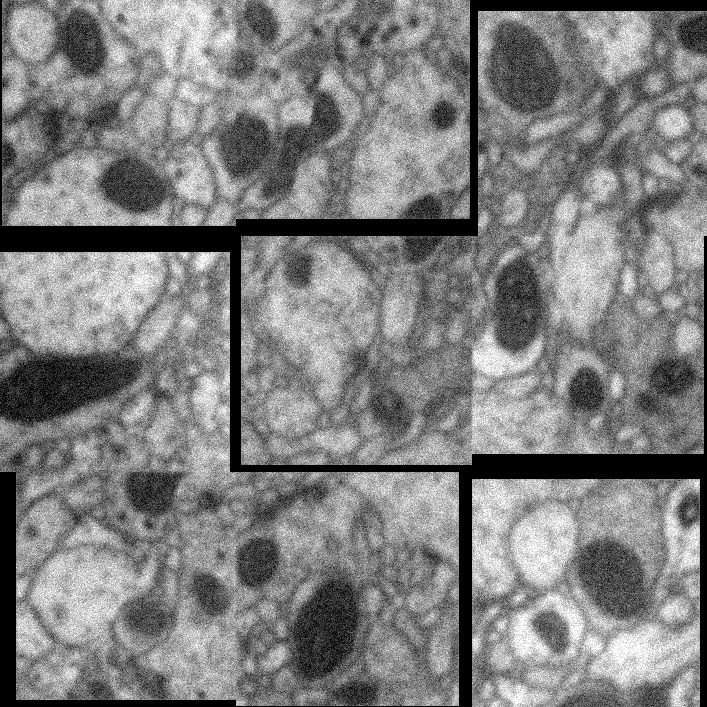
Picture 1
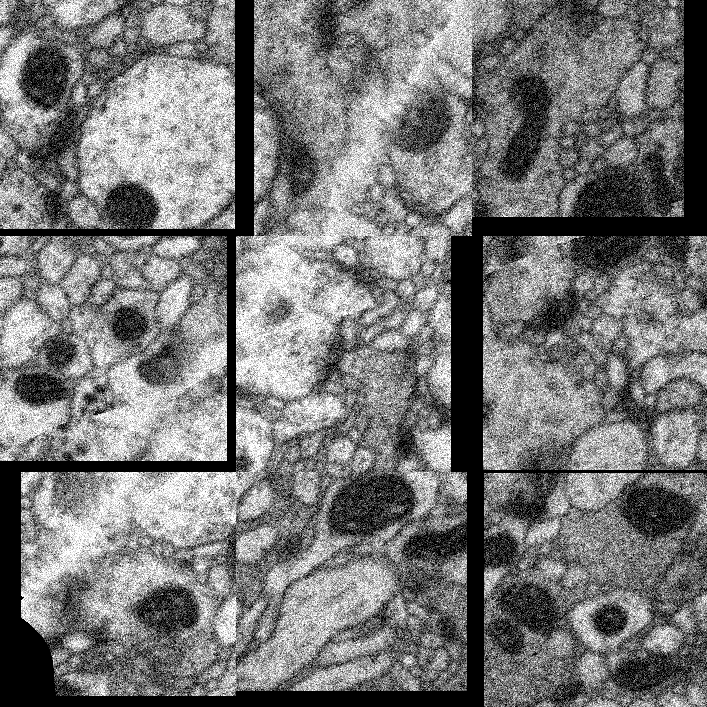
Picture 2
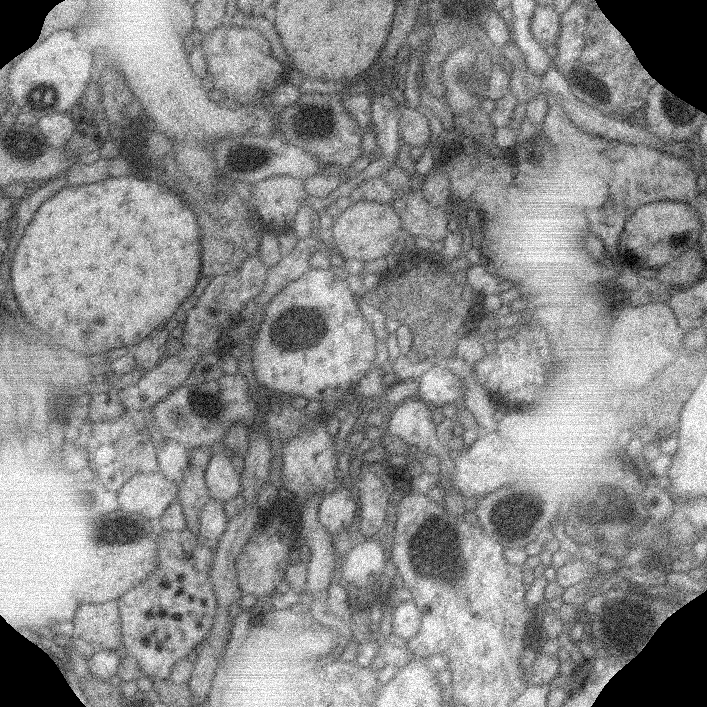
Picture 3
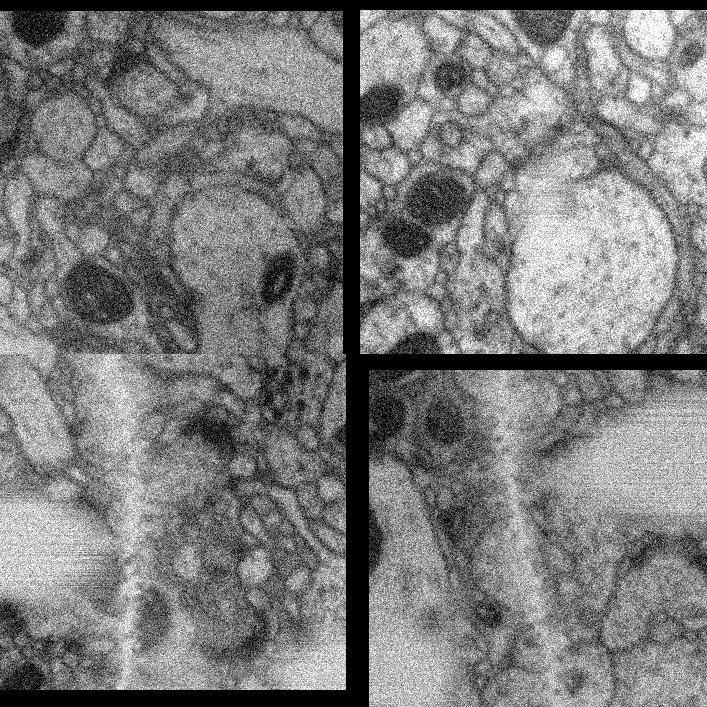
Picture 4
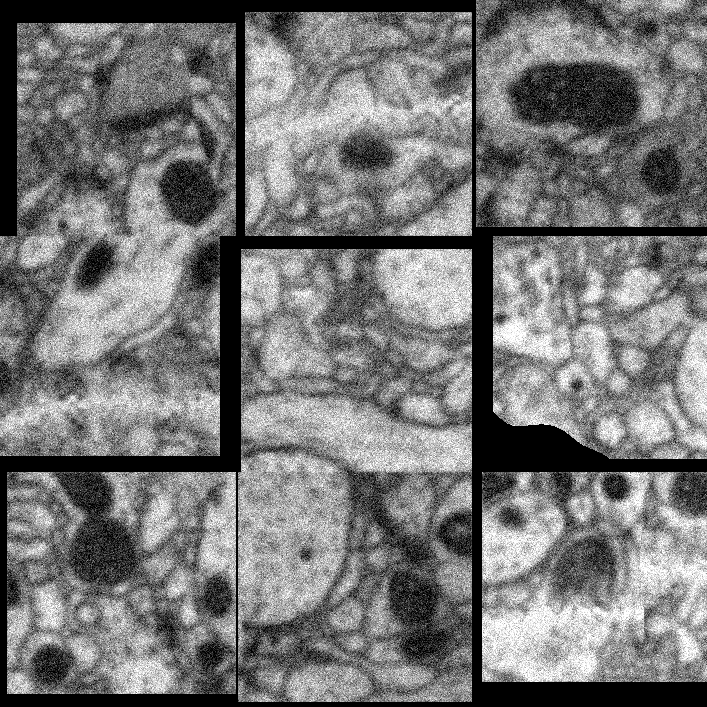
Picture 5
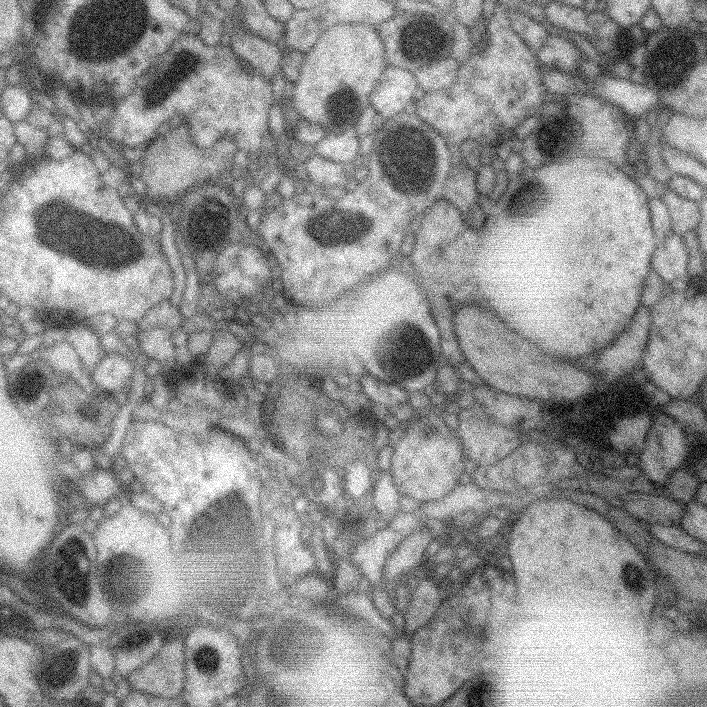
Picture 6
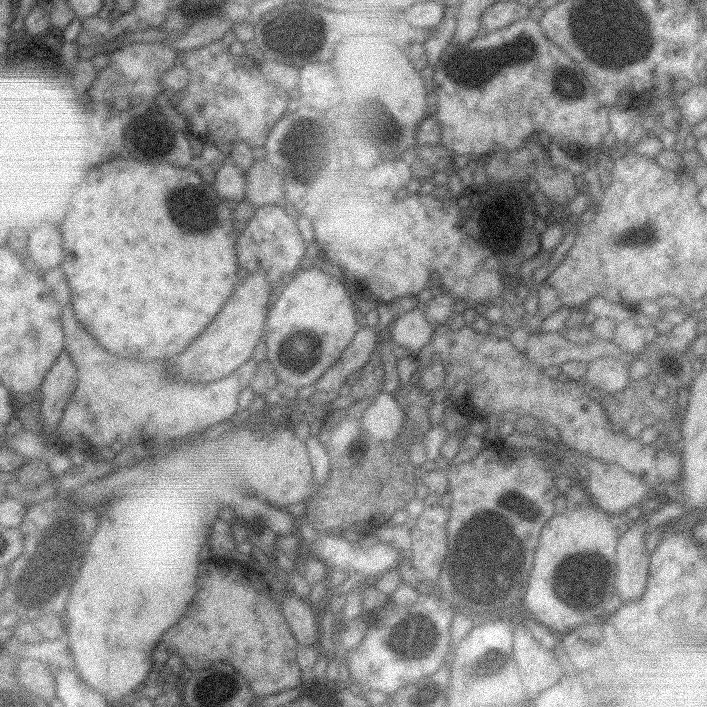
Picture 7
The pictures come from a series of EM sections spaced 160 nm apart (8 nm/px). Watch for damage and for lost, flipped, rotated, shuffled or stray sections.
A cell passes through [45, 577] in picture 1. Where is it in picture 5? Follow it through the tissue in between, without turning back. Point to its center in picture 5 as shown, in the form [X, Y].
[467, 260]

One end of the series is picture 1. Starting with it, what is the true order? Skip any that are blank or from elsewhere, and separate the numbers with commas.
1, 2, 3, 4, 5, 6, 7

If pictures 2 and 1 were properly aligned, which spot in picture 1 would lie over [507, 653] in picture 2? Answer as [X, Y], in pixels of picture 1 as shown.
[685, 357]

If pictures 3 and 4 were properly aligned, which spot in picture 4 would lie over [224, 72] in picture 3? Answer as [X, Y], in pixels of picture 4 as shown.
[278, 135]

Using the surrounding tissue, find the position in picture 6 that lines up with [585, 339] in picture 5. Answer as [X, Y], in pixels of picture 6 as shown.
[225, 29]

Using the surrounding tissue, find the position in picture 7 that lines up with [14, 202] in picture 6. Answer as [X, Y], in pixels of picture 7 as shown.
[692, 202]

